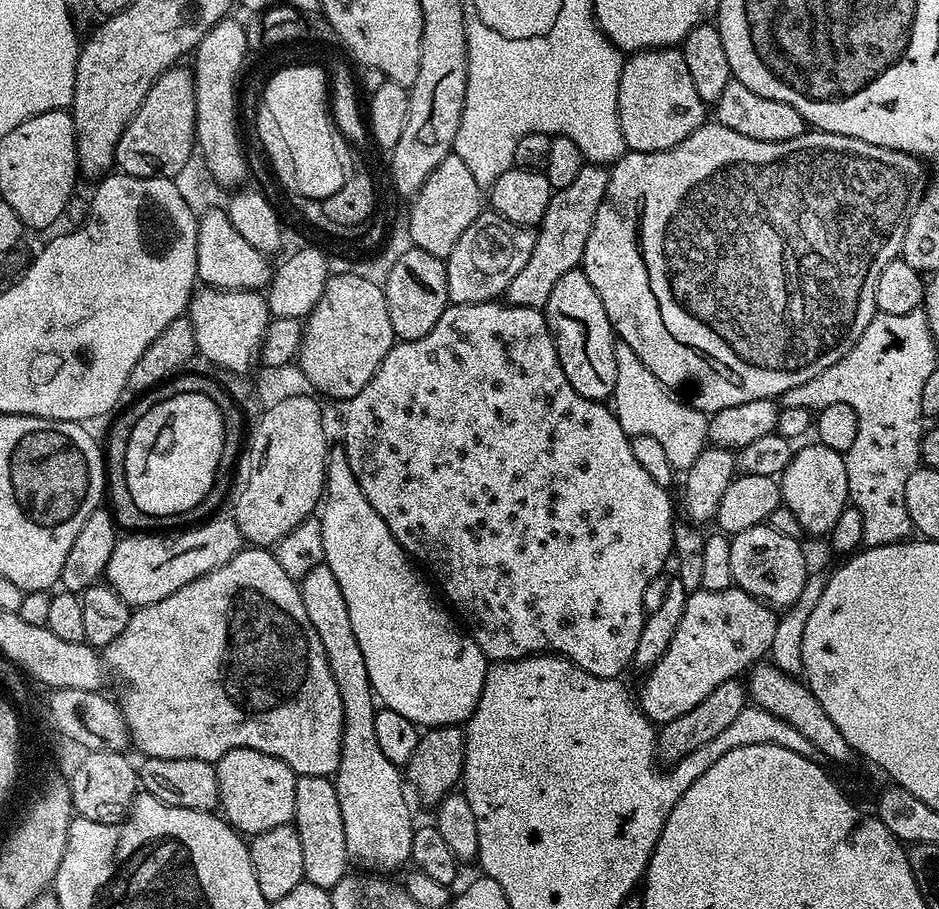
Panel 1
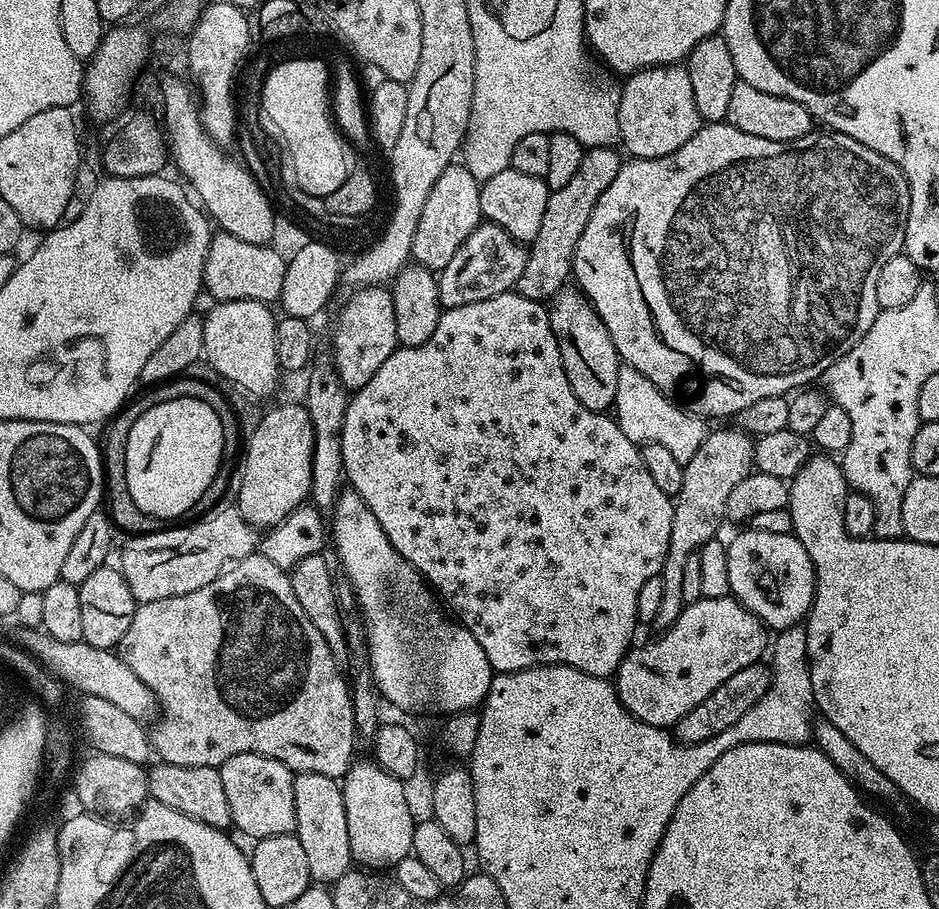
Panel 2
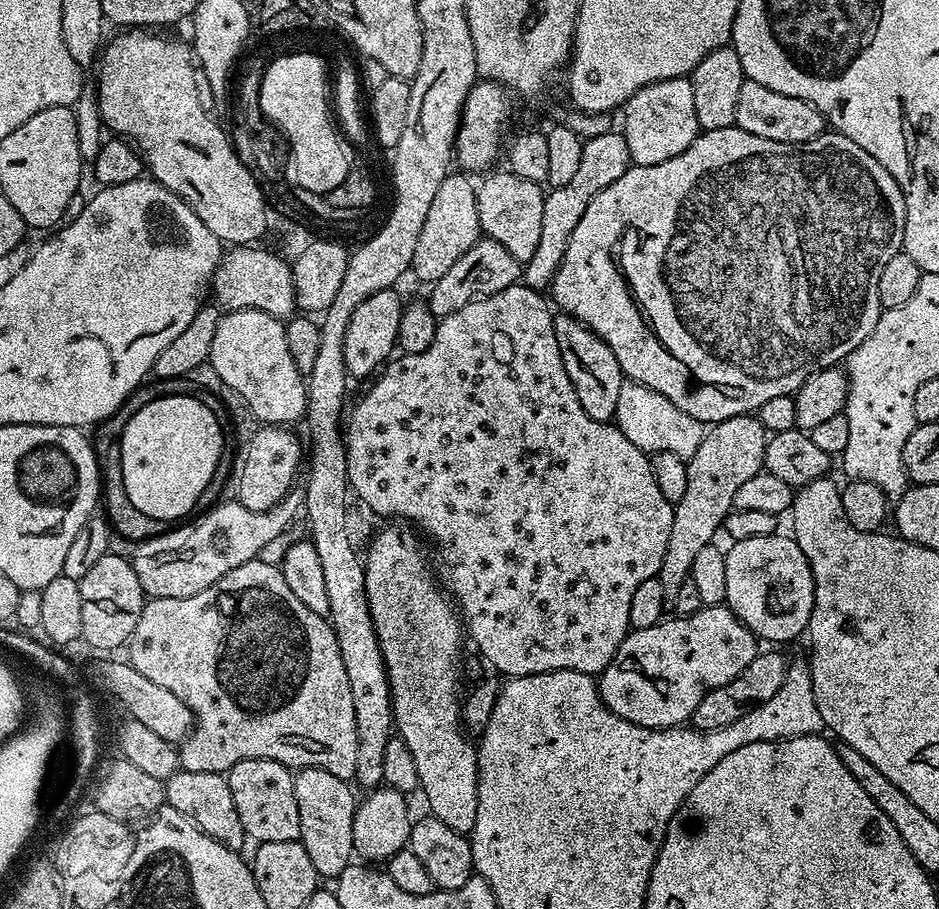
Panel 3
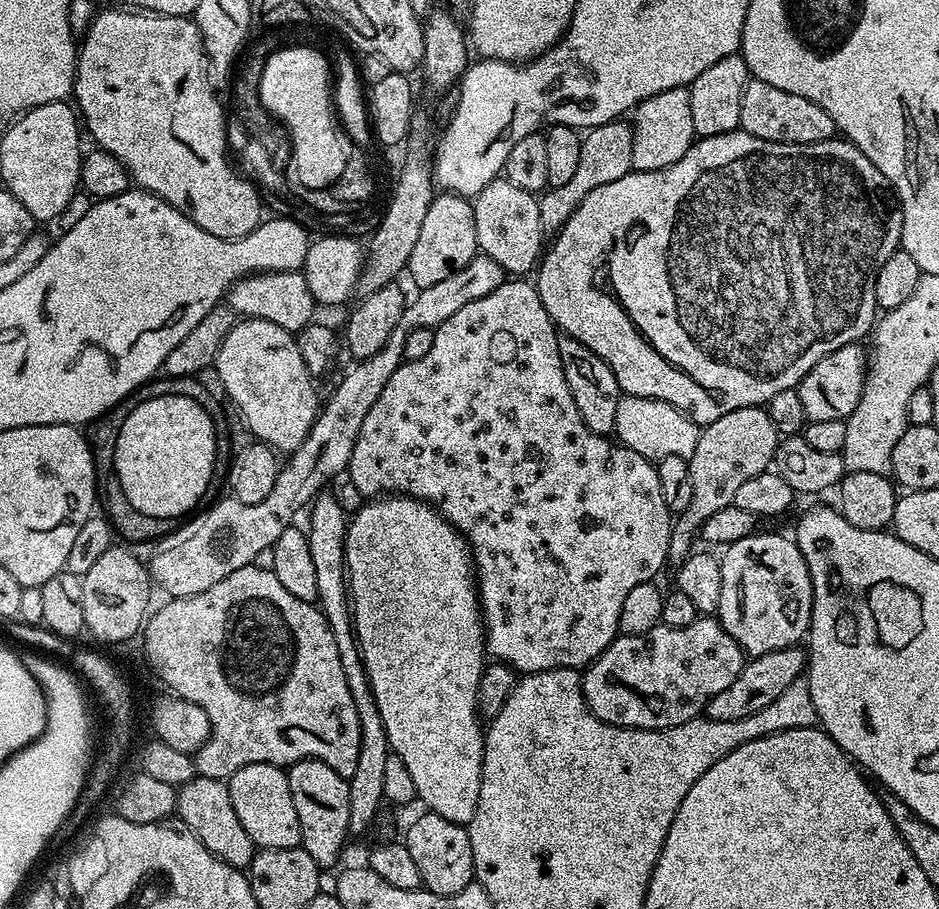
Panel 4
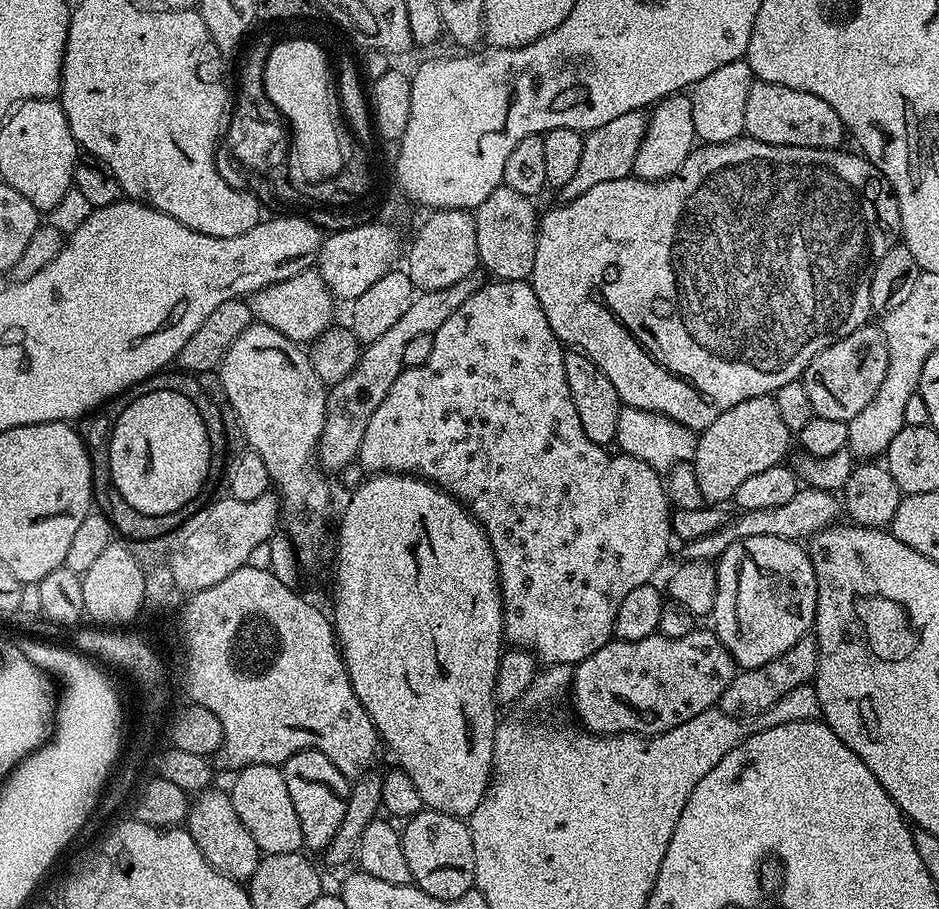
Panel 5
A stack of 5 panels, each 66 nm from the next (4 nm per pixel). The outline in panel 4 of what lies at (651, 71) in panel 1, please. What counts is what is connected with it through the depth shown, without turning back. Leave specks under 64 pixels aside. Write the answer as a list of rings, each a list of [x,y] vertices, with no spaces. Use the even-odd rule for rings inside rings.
[[[688,88],[662,90],[662,94],[654,94],[637,104],[631,116],[634,138],[632,166],[635,171],[653,172],[666,166],[674,166],[674,162],[678,162],[678,158],[682,158],[697,139],[694,117],[690,114]]]

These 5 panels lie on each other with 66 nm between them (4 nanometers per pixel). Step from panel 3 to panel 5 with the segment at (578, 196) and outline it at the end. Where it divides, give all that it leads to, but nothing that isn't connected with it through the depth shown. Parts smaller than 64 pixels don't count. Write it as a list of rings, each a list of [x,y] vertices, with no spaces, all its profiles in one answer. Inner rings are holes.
[[[643,111],[627,112],[619,118],[606,122],[606,126],[593,128],[584,136],[582,159],[578,161],[578,170],[566,186],[559,189],[561,201],[578,198],[578,194],[586,194],[590,186],[598,186],[598,182],[614,182],[626,180],[632,176],[634,158],[638,154],[638,146],[642,146],[642,138],[648,129],[648,116]]]

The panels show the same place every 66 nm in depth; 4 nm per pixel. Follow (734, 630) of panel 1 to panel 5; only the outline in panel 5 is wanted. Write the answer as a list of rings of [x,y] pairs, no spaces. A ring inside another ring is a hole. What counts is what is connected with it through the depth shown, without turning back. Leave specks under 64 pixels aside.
[[[697,630],[682,638],[666,638],[662,635],[647,636],[641,640],[609,640],[602,650],[590,658],[575,665],[570,697],[576,707],[576,716],[583,727],[597,734],[615,734],[634,732],[637,734],[655,734],[665,732],[698,714],[707,708],[719,705],[722,690],[730,686],[736,677],[738,665],[726,646],[717,638],[715,631]]]

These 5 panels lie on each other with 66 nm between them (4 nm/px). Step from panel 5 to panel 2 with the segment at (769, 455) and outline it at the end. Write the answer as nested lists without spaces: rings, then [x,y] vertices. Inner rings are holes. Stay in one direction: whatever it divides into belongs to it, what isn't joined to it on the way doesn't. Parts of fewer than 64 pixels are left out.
[[[720,428],[717,432],[709,431],[705,440],[698,447],[698,452],[684,465],[682,490],[674,498],[672,521],[670,522],[670,546],[664,559],[659,576],[662,578],[662,606],[658,606],[654,624],[663,630],[678,622],[685,602],[682,598],[682,573],[686,571],[686,562],[699,553],[700,547],[710,542],[717,535],[720,523],[726,520],[726,501],[734,486],[742,482],[753,471],[753,437],[743,428]]]

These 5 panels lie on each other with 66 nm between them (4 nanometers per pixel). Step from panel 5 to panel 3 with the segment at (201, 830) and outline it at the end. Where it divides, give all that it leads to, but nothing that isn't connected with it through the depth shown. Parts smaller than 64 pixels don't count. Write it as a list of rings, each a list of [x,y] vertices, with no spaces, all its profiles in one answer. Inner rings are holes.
[[[180,768],[169,780],[164,781],[164,798],[173,813],[182,814],[194,826],[198,826],[198,830],[222,842],[222,846],[243,849],[243,844],[246,844],[244,827],[238,819],[238,810],[234,810],[234,798],[230,794],[227,775],[219,772],[202,774],[198,770]]]

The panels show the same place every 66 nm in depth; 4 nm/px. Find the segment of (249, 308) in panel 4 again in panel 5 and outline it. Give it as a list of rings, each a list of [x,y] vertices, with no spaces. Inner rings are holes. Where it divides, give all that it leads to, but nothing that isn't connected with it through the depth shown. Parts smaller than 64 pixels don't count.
[[[315,267],[294,274],[294,278],[266,286],[251,293],[252,315],[259,323],[278,330],[286,338],[301,346],[311,345],[334,324],[332,304],[334,297]]]

